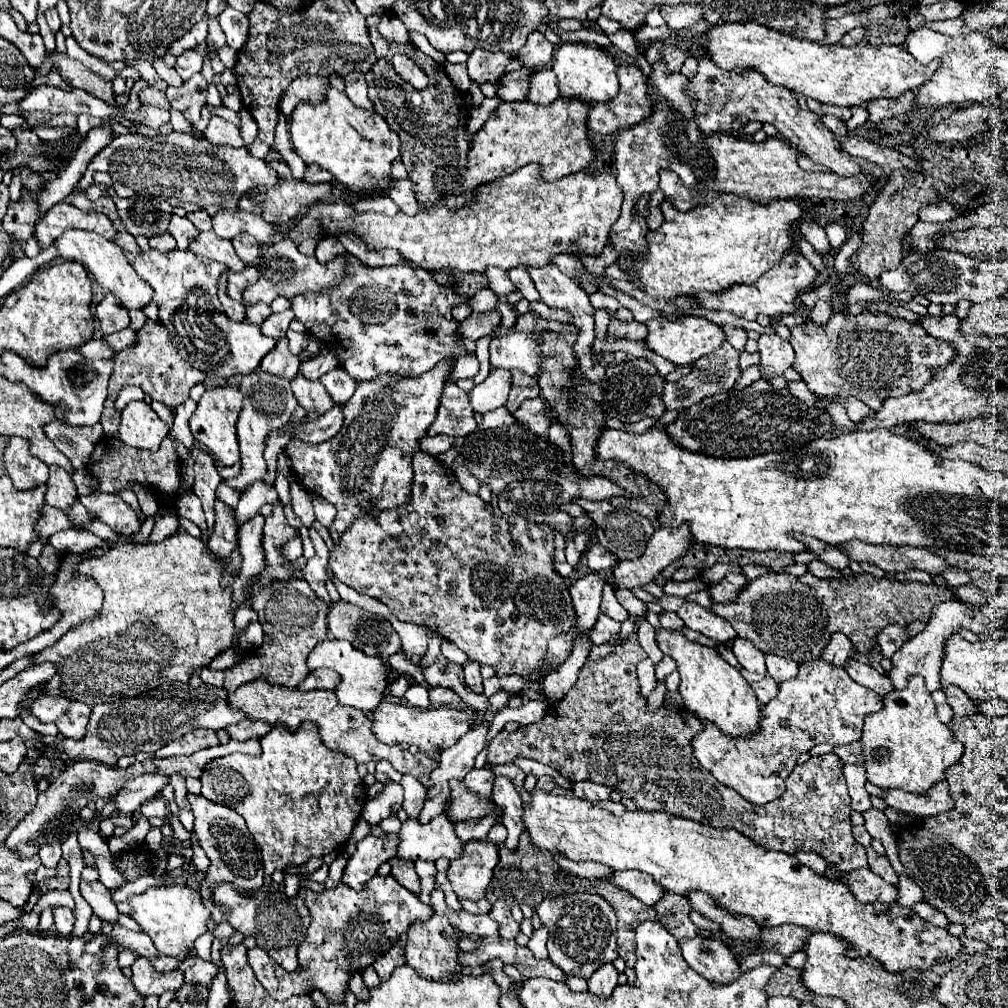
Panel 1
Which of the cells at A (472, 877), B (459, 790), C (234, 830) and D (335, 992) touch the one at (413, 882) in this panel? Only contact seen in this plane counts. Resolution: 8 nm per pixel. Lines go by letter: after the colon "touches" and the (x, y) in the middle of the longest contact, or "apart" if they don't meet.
A: apart
B: apart
C: apart
D: touches (403, 885)

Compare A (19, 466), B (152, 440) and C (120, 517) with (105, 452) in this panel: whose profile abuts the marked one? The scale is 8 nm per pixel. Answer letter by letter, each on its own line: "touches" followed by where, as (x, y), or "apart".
A: apart
B: touches (141, 448)
C: touches (105, 492)

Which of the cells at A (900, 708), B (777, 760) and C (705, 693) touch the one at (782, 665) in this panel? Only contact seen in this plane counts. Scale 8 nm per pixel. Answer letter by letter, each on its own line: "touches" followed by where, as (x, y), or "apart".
A: apart
B: touches (793, 677)
C: apart

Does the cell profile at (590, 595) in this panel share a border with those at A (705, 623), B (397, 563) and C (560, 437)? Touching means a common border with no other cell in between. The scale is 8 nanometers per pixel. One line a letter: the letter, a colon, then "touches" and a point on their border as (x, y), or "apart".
A: apart
B: touches (573, 605)
C: apart

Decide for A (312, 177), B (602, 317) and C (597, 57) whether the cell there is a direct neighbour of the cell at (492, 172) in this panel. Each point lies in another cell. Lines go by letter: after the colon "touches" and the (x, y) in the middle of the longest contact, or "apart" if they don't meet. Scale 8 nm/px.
A: apart
B: apart
C: touches (574, 97)

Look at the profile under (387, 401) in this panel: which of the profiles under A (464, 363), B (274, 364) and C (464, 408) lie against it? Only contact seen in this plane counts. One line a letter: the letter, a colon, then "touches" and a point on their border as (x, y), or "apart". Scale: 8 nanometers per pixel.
A: touches (453, 368)
B: apart
C: touches (437, 407)

